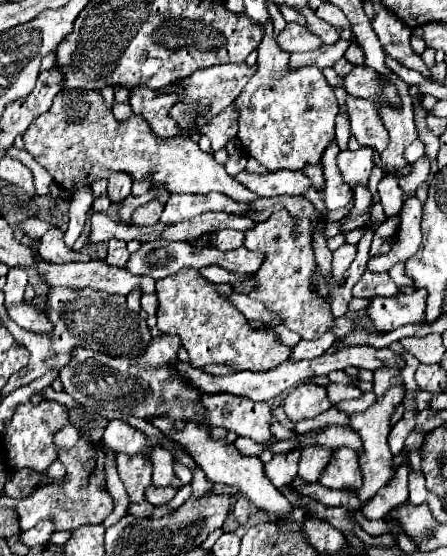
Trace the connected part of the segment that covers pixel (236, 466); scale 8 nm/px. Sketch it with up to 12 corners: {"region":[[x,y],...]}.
{"region":[[149,415],[213,483],[281,519],[293,511],[263,473],[259,457],[211,439],[203,423]]}

